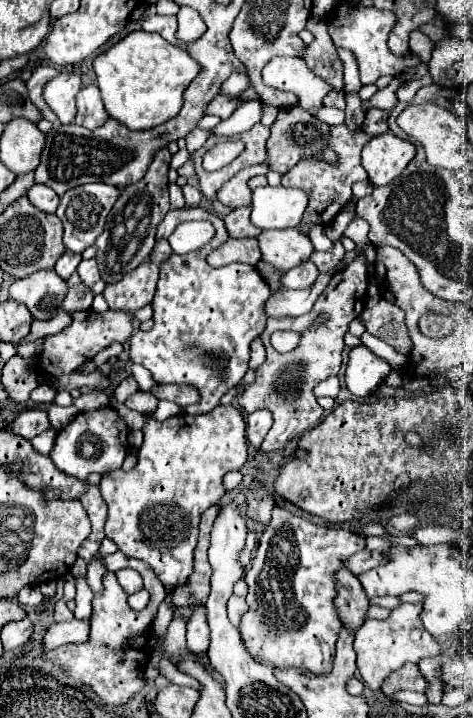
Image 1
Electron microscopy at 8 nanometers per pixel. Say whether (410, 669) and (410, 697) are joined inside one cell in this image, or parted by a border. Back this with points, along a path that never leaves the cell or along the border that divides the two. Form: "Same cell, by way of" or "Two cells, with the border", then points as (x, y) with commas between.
Two cells, with the border (383, 696), (391, 696), (394, 695), (396, 692), (404, 690), (426, 693)

